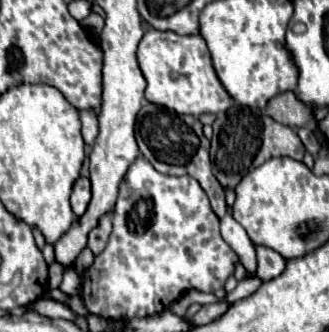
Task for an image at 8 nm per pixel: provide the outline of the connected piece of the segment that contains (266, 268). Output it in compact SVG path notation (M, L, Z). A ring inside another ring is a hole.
M257 247L257 261L259 261L257 275L263 281L271 281L271 279L279 277L285 271L285 265L287 265L287 261L269 247Z

